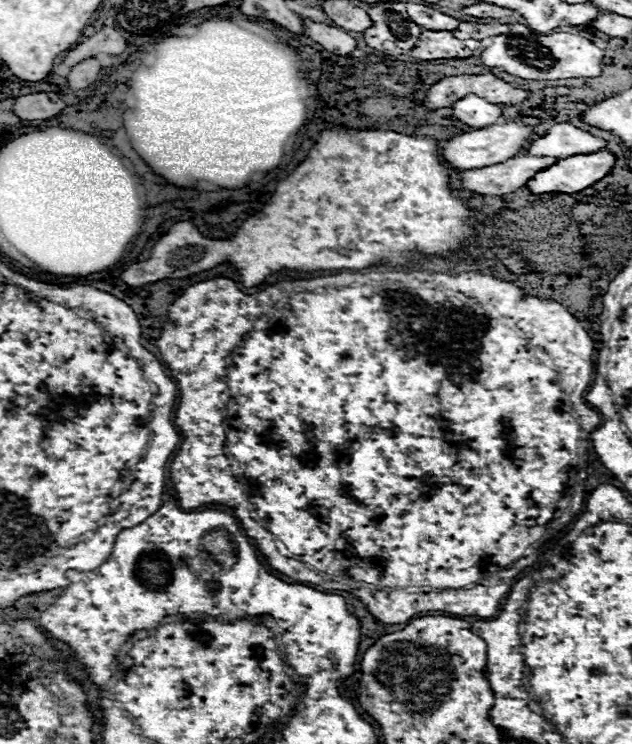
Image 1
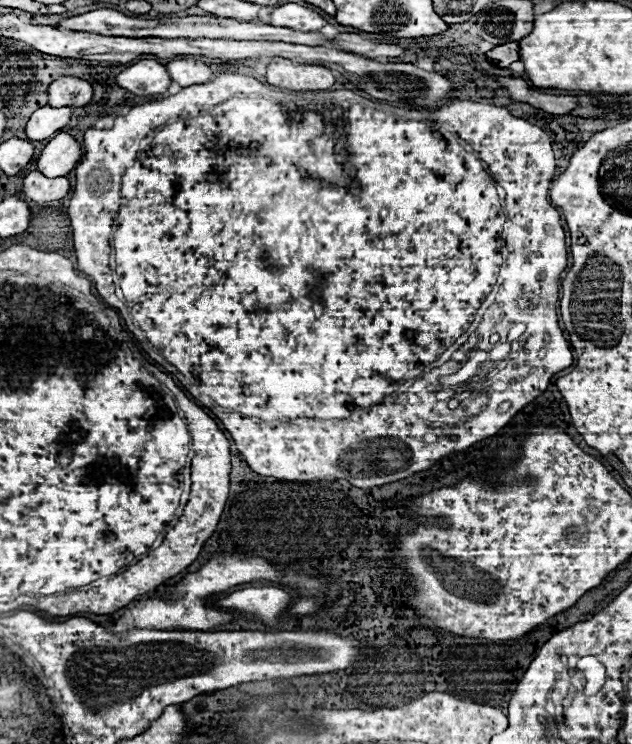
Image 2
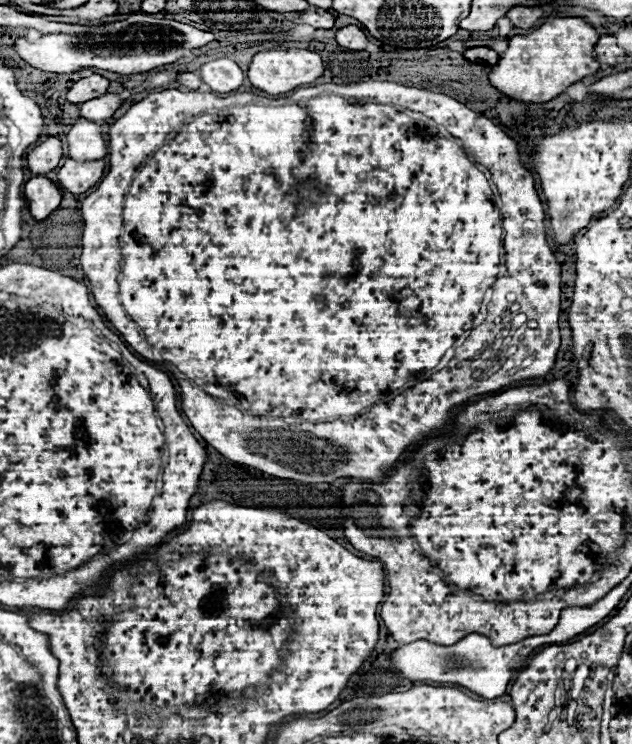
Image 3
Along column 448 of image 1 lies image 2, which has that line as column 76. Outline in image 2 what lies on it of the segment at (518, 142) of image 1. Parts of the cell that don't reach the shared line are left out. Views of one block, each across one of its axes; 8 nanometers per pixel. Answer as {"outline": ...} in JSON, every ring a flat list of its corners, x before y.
{"outline":[[58,132,42,150,38,158,38,170,48,178,68,176,82,160,84,148,68,132]]}

